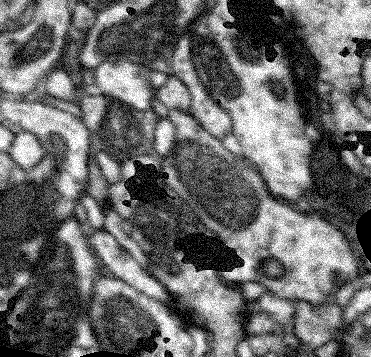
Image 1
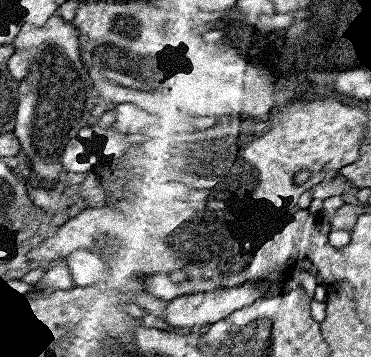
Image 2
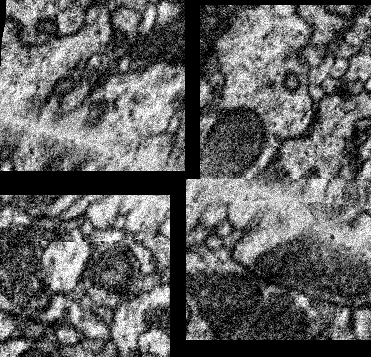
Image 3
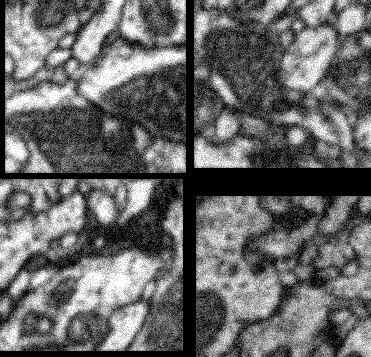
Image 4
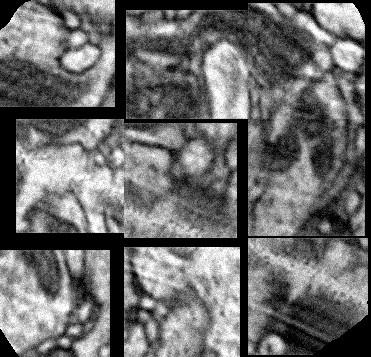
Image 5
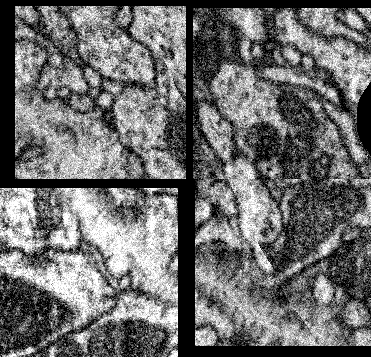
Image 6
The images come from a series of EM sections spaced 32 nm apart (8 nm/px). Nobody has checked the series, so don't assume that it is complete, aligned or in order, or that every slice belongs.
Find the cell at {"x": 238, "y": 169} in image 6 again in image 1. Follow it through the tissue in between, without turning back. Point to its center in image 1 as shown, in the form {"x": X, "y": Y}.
{"x": 174, "y": 93}

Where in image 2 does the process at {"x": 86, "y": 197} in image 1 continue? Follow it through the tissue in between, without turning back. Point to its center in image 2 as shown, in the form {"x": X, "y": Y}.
{"x": 150, "y": 305}

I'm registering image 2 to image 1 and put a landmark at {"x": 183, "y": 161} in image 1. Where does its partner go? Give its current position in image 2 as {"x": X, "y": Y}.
{"x": 186, "y": 166}

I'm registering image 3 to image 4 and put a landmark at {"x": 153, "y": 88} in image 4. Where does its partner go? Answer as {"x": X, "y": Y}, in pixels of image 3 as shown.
{"x": 310, "y": 253}

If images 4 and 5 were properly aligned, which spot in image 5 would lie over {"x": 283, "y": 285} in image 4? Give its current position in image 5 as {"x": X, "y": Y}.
{"x": 147, "y": 295}

